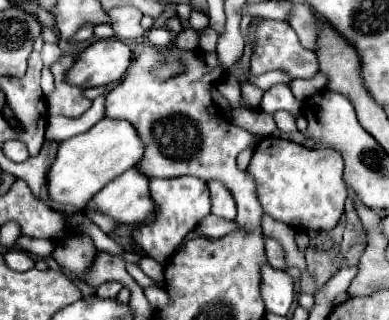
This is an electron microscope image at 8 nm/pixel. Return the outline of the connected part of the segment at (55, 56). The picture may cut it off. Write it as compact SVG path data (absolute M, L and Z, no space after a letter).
M45 43L43 45L43 51L41 51L41 57L43 57L43 63L45 63L45 67L49 69L53 63L57 63L59 59L61 59L61 49L57 47L57 45L51 45L51 43Z

